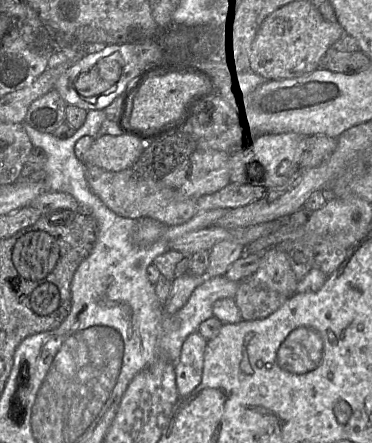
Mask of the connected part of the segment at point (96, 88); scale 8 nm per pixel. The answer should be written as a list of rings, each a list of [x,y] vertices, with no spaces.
[[[113,53],[95,65],[77,82],[79,93],[86,97],[99,97],[113,92],[120,79],[123,60],[119,53]]]

